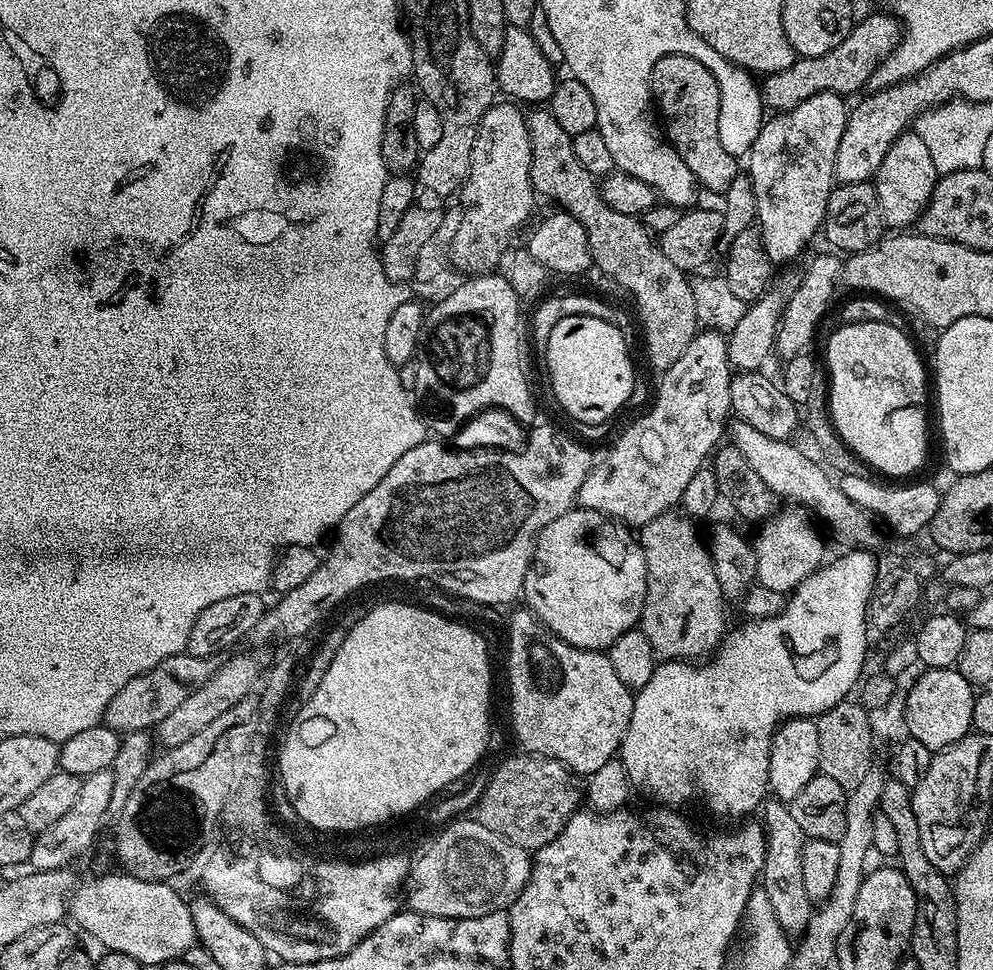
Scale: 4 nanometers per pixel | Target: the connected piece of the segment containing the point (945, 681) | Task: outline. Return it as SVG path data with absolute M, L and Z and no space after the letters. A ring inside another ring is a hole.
M955 667L930 668L921 671L921 673L921 676L913 682L912 689L907 689L904 702L903 727L908 728L907 735L913 740L922 742L922 746L933 750L945 748L954 742L958 742L962 737L973 731L972 715L974 714L974 702L977 693L974 691L974 685L966 682L966 678L962 678L962 674L957 672Z

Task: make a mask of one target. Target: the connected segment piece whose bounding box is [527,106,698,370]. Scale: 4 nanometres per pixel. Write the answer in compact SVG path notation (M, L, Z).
M533 107L527 118L528 133L532 135L530 178L533 189L582 222L586 242L590 242L593 265L597 269L600 267L614 283L621 284L632 295L636 312L640 315L638 328L648 347L648 360L659 370L666 370L682 358L686 346L690 346L698 331L689 277L674 266L666 254L662 254L653 233L637 217L620 214L606 204L597 181L582 170L578 158L574 158L572 137L554 122L547 107Z

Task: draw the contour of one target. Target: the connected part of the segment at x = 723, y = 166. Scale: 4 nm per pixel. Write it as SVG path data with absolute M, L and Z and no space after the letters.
M670 54L666 58L658 58L658 62L654 62L652 71L652 99L658 109L658 116L669 144L680 155L682 162L690 166L690 174L696 179L697 185L703 191L705 188L708 192L723 194L738 174L736 168L738 160L725 151L721 140L718 139L719 90L714 74L710 74L710 70L706 70L706 66L698 62L698 58L690 58L682 54Z

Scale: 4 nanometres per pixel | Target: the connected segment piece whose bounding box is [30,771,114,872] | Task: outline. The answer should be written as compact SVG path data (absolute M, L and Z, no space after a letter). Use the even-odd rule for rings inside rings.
M111 771L99 772L83 777L78 790L78 798L74 806L70 806L69 812L58 818L50 830L42 830L35 833L36 841L32 851L31 867L38 872L46 870L58 870L68 868L79 858L83 852L88 852L92 848L92 843L96 840L96 831L100 828L104 816L109 813L110 793L114 790L114 778Z

